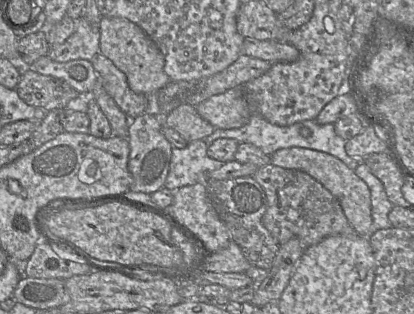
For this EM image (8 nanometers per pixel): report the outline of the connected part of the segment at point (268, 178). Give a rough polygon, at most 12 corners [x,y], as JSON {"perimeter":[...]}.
{"perimeter":[[269,162],[262,223],[279,245],[358,235],[309,174]]}

